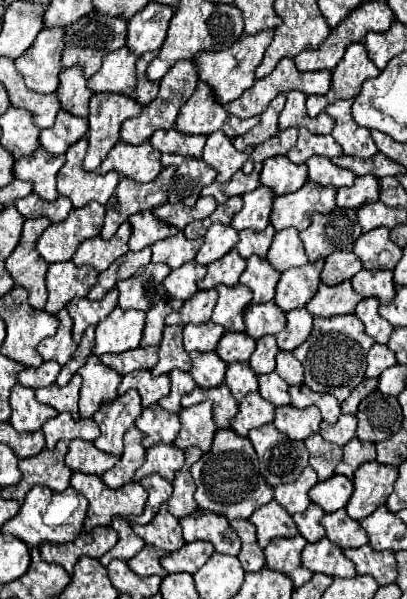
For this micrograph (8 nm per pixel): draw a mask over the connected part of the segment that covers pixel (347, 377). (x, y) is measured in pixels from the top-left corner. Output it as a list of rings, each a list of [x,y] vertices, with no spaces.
[[[346,314],[346,316],[332,316],[332,318],[316,318],[314,320],[314,330],[308,336],[308,340],[302,342],[292,354],[304,366],[304,384],[306,386],[310,386],[314,392],[334,394],[340,402],[344,402],[348,398],[350,390],[354,390],[354,386],[358,386],[358,382],[364,380],[366,354],[368,354],[368,350],[370,350],[372,344],[374,344],[374,340],[364,332],[362,322],[354,314]]]

